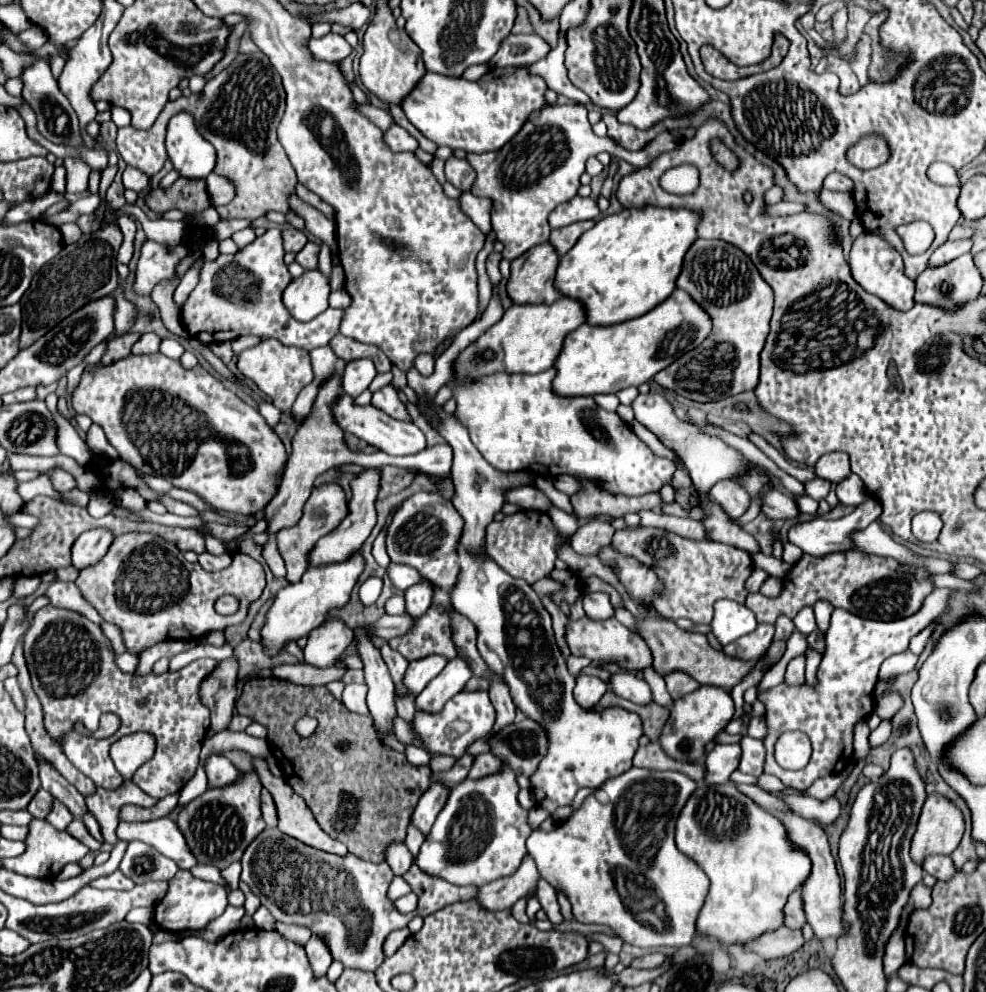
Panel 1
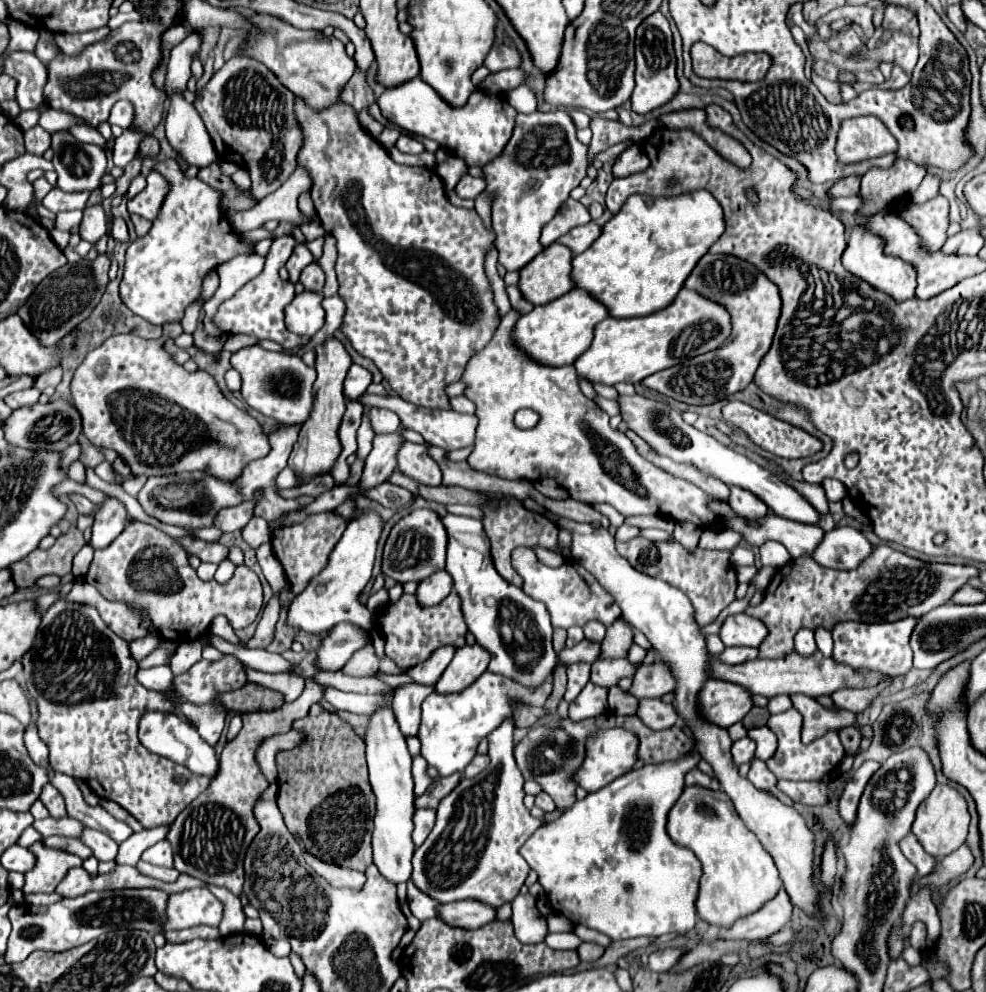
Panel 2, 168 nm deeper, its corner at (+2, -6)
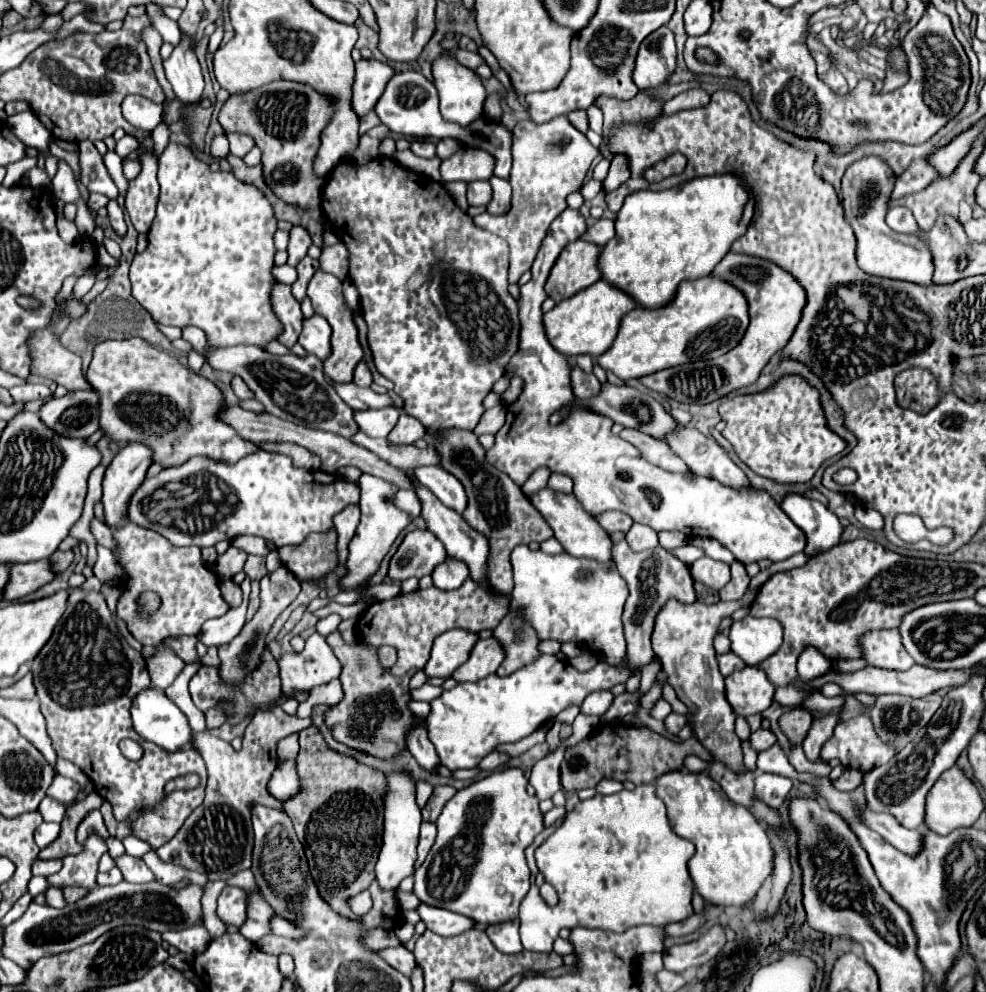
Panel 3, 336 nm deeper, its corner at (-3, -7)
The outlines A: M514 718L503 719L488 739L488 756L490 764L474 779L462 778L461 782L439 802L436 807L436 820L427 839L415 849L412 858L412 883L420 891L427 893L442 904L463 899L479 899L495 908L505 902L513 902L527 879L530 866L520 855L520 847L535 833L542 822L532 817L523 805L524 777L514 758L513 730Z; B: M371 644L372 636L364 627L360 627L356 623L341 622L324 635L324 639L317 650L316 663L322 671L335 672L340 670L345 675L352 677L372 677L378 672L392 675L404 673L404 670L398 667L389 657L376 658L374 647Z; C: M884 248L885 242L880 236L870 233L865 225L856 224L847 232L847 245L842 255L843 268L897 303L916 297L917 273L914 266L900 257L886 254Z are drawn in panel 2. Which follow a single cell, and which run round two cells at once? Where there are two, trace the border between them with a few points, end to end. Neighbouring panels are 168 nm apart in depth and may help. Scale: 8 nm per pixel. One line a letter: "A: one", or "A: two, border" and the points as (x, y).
A: one
B: two, border (370, 645), (365, 645), (357, 650), (339, 669)
C: one

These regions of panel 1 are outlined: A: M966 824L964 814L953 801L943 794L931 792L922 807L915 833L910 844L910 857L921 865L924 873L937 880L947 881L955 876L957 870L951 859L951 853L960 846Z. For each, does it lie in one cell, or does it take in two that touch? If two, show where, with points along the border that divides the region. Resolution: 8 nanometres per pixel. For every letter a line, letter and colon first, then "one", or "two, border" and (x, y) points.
A: two, border (949, 856), (947, 854), (929, 854), (921, 864)

